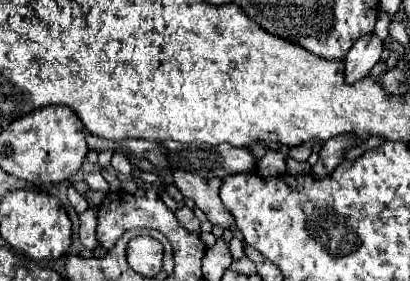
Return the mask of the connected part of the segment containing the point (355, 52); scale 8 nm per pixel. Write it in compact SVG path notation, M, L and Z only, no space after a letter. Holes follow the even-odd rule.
M376 34L362 36L344 58L344 78L348 84L354 84L372 70L372 66L378 62L382 54L382 40ZM376 58L376 60L374 60Z

